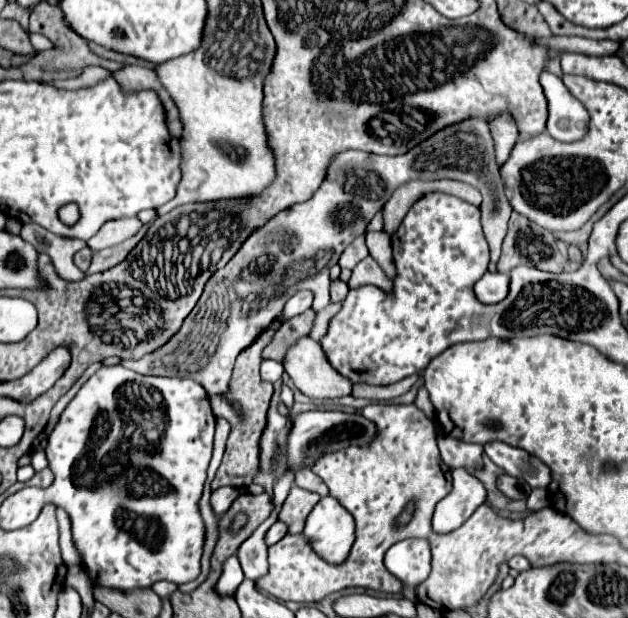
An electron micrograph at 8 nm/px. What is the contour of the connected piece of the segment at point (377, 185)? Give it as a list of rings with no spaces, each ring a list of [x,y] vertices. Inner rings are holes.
[[[469,117],[459,123],[453,123],[451,127],[445,127],[407,151],[405,155],[397,157],[383,157],[383,155],[371,155],[365,151],[345,151],[338,154],[331,162],[326,178],[317,190],[317,193],[307,201],[293,205],[291,209],[281,211],[277,217],[273,217],[261,231],[253,233],[237,251],[237,255],[223,267],[219,269],[205,285],[205,291],[193,311],[187,315],[183,321],[183,327],[159,349],[153,353],[143,355],[141,359],[129,359],[121,361],[123,367],[133,369],[141,375],[159,375],[159,377],[171,377],[177,373],[177,377],[189,377],[199,383],[203,383],[207,393],[223,393],[229,387],[231,371],[235,357],[251,345],[259,337],[259,333],[271,325],[279,313],[281,313],[281,297],[289,297],[295,291],[307,289],[313,293],[313,311],[315,311],[315,321],[325,321],[335,315],[335,305],[329,301],[329,269],[339,261],[343,249],[357,237],[365,235],[367,223],[373,219],[373,215],[385,205],[385,231],[393,235],[405,217],[405,213],[411,209],[411,205],[425,193],[431,191],[441,191],[449,195],[457,195],[459,199],[471,203],[471,205],[481,205],[481,195],[485,199],[485,211],[481,211],[481,225],[485,231],[485,239],[491,247],[491,263],[489,271],[495,271],[497,259],[501,255],[501,243],[507,233],[507,221],[511,217],[511,205],[507,203],[507,197],[503,195],[503,185],[501,185],[501,175],[495,163],[495,153],[493,153],[493,143],[491,143],[491,133],[487,127],[487,121],[481,117]],[[411,179],[447,179],[447,181],[411,181]]]

